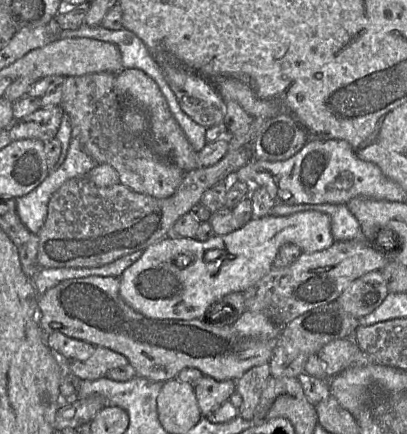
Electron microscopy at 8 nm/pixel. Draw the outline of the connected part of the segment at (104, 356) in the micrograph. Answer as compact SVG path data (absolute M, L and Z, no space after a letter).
M96 346L88 359L71 361L69 364L65 362L65 374L71 373L82 380L97 380L106 377L109 370L128 364L124 355Z

